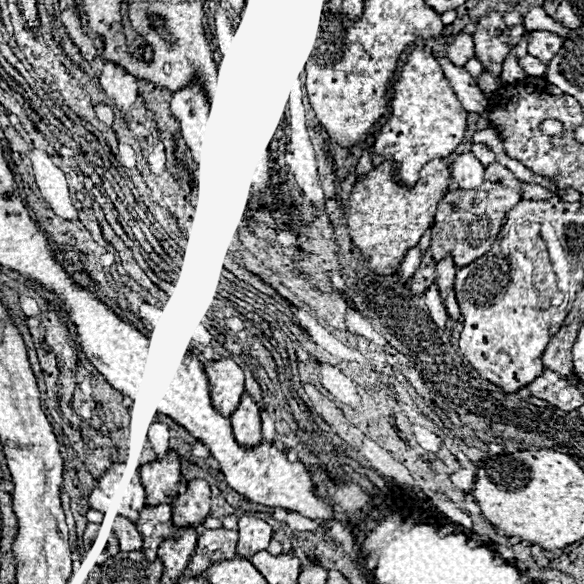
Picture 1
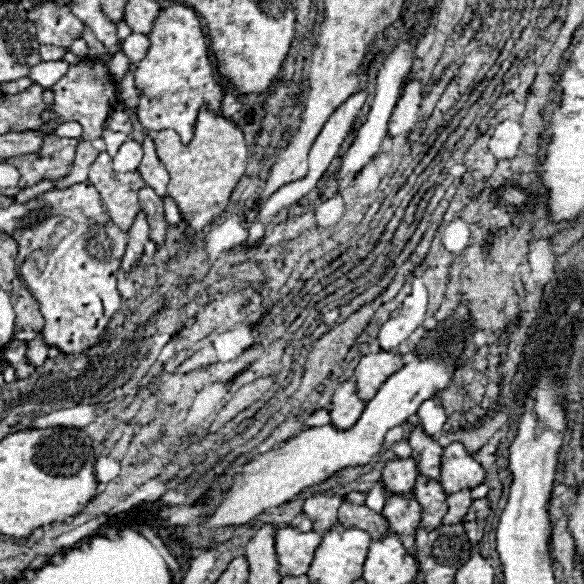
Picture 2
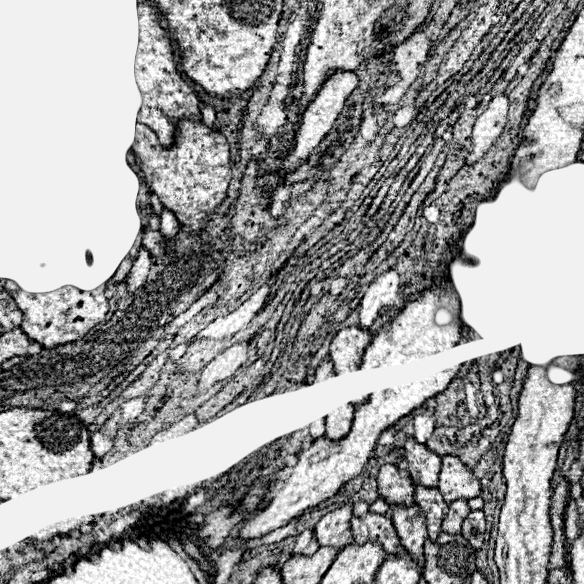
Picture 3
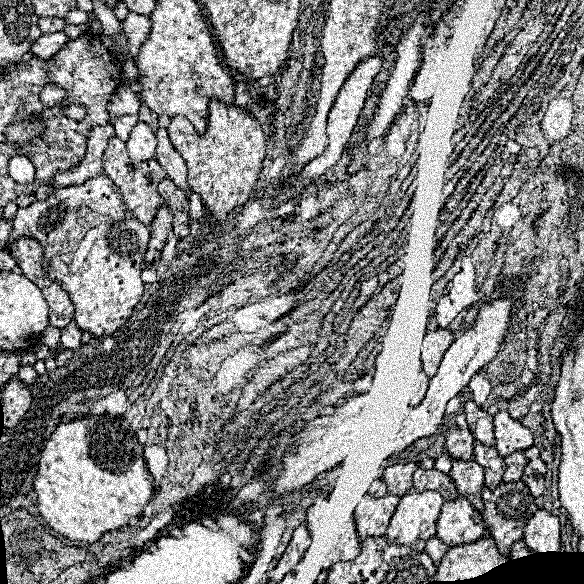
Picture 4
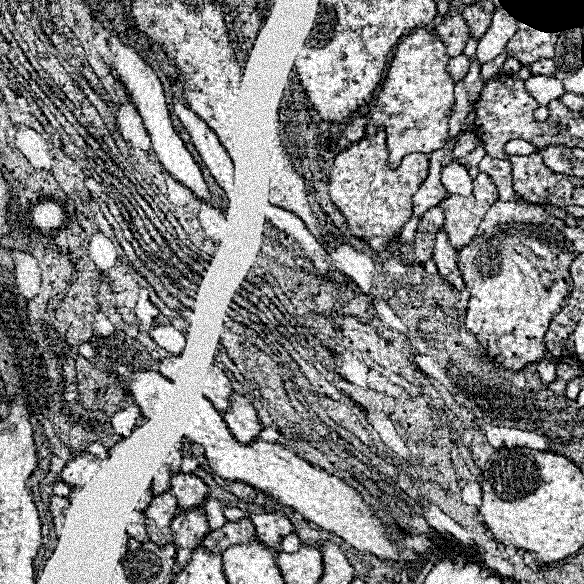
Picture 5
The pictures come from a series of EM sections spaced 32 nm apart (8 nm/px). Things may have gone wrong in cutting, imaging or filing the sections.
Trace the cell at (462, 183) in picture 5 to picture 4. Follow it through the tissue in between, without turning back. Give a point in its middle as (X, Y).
(143, 146)

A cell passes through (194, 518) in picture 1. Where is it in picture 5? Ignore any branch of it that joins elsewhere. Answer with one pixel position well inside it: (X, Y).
(190, 492)

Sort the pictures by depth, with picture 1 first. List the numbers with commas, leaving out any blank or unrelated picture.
1, 3, 4, 2, 5

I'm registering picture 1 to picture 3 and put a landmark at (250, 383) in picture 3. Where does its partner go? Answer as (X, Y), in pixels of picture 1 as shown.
(317, 408)

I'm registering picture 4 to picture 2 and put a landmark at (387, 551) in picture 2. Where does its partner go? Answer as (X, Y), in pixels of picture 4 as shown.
(457, 507)

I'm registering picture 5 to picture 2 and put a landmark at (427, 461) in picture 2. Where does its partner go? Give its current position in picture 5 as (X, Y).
(163, 479)

